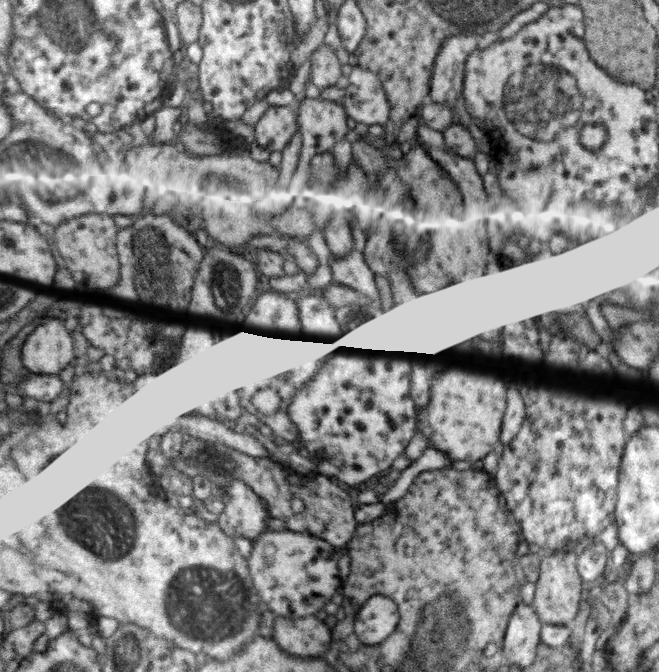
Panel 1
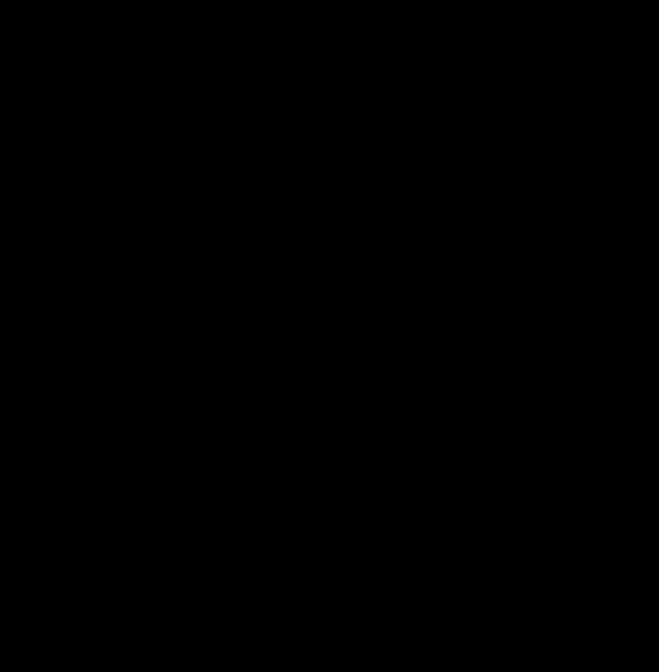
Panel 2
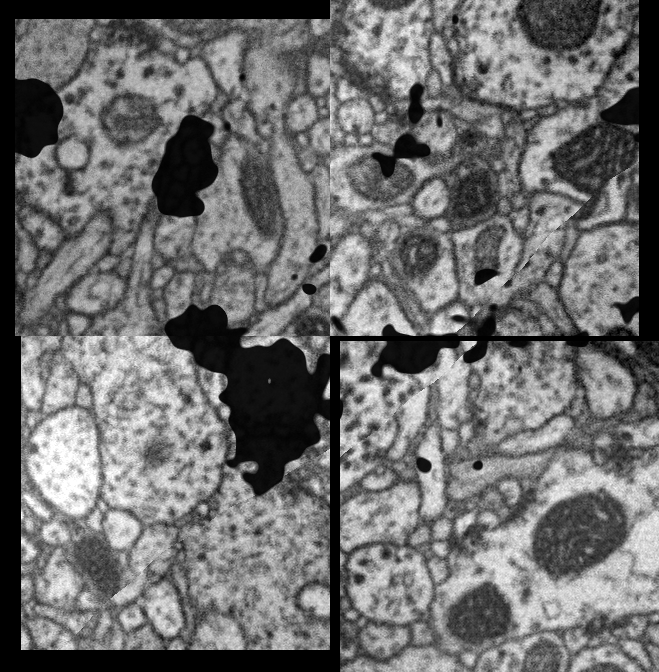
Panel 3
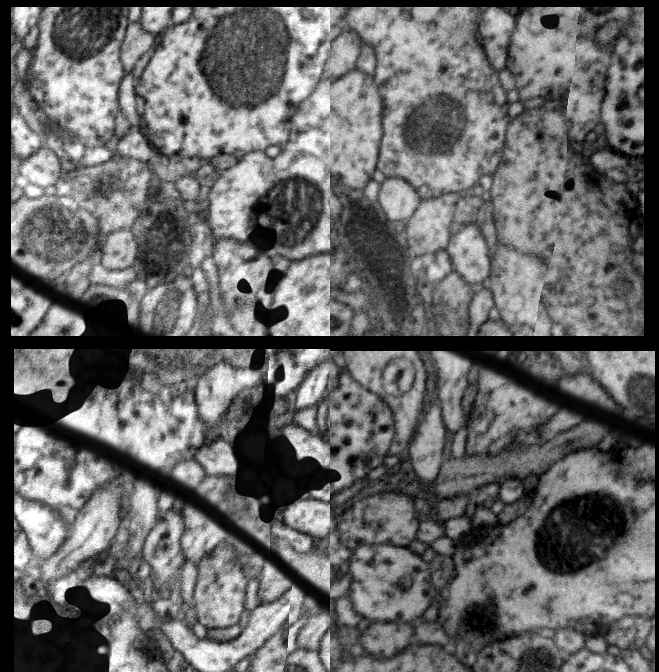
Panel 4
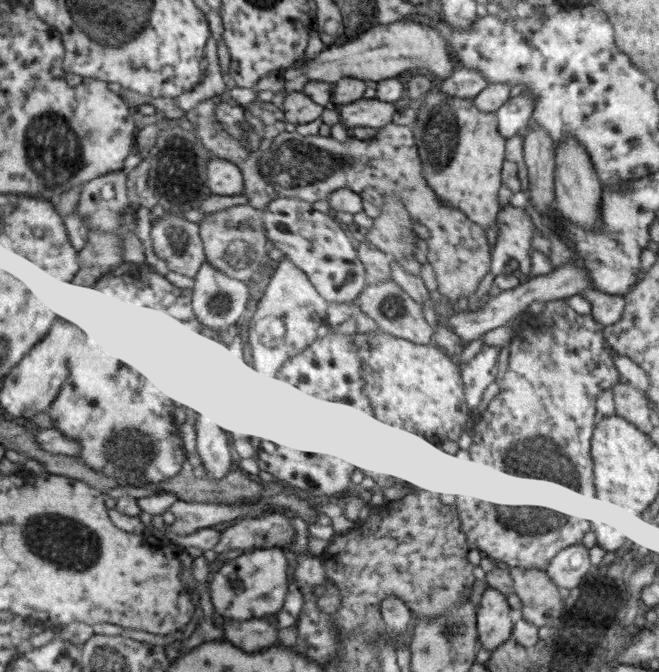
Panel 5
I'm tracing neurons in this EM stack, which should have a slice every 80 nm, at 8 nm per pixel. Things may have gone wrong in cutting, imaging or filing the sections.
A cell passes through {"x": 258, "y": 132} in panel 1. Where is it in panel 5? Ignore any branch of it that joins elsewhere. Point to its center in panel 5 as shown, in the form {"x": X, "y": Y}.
{"x": 298, "y": 109}

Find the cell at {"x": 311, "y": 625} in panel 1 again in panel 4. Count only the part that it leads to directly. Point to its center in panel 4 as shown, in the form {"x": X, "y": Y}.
{"x": 386, "y": 639}

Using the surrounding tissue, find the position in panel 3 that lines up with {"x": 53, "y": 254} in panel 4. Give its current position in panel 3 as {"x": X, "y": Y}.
{"x": 369, "y": 195}

